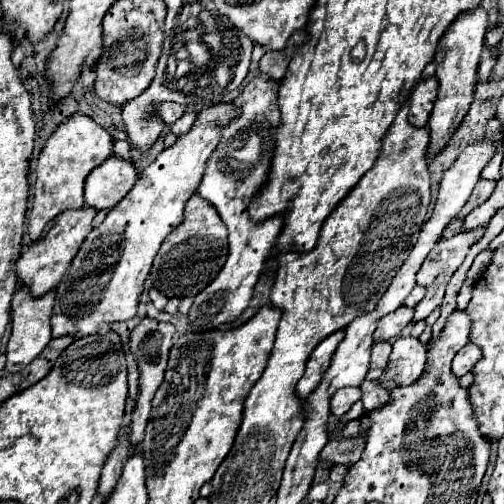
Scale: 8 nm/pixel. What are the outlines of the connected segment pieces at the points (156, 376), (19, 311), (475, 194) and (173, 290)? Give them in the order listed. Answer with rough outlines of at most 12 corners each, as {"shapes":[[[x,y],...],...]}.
{"shapes":[[[144,318],[130,352],[140,394],[130,422],[130,454],[144,440],[152,398],[162,384],[176,328]],[[54,290],[12,296],[6,372],[20,372],[52,340]],[[480,179],[455,218],[463,218],[492,194],[496,181]],[[194,194],[150,280],[168,298],[202,292],[228,256],[228,230]]]}

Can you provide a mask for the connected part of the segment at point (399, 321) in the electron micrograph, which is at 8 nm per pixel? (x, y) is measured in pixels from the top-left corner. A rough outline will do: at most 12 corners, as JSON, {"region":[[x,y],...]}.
{"region":[[400,306],[376,326],[374,342],[390,340],[412,322],[414,310]]}

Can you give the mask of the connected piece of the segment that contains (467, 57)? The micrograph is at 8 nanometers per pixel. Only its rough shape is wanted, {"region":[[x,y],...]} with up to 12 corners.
{"region":[[484,8],[462,14],[436,52],[428,156],[470,110],[484,50]]}

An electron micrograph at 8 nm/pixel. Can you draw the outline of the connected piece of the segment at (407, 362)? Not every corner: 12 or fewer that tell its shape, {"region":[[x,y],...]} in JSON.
{"region":[[414,336],[392,344],[388,368],[378,378],[392,392],[418,380],[426,348]]}

